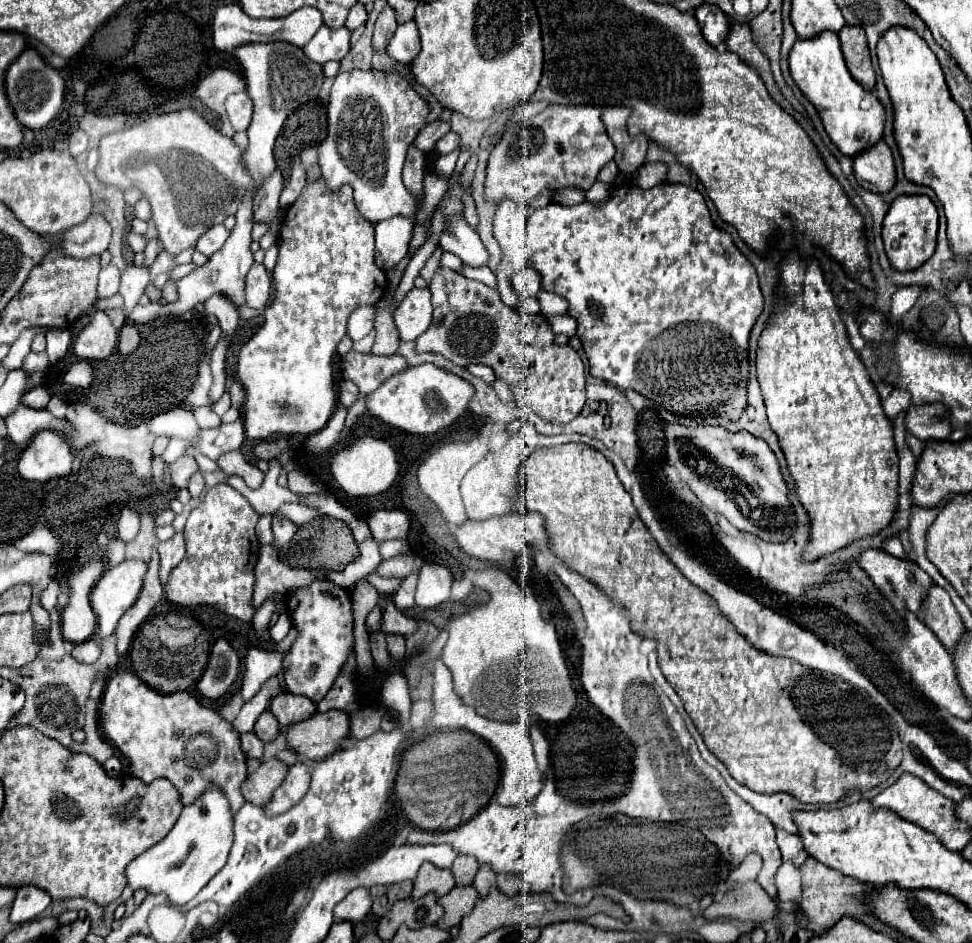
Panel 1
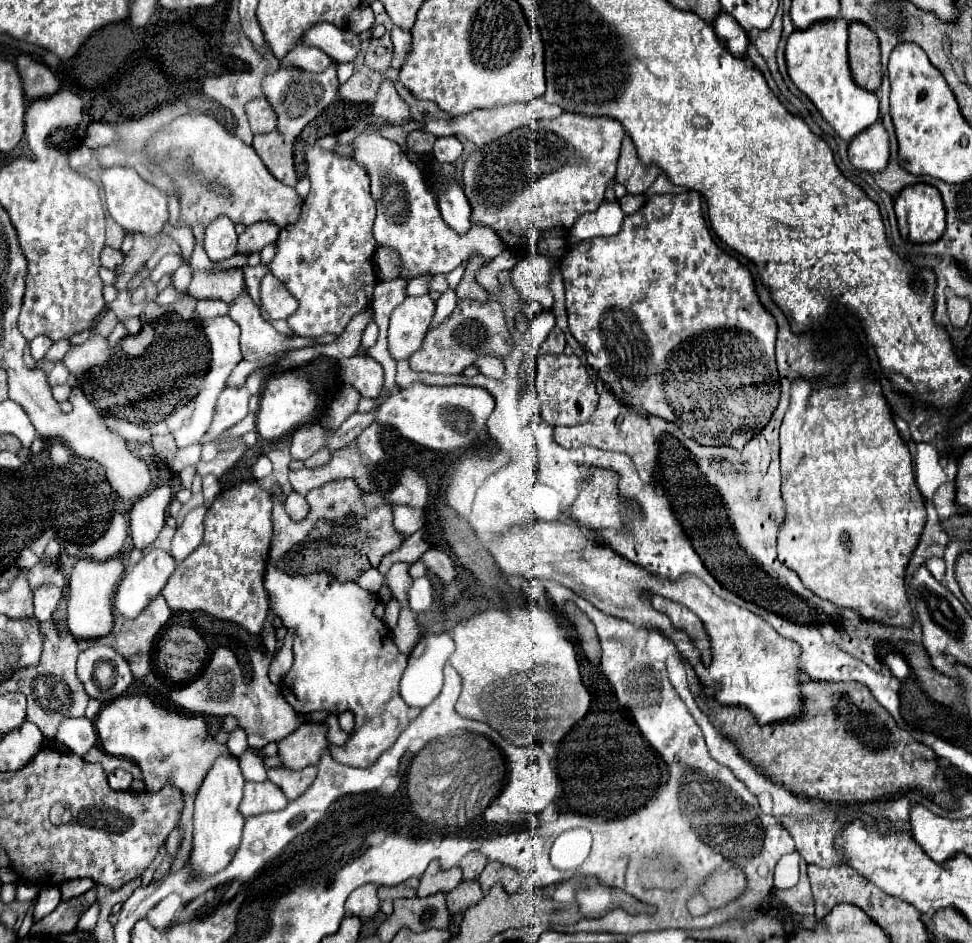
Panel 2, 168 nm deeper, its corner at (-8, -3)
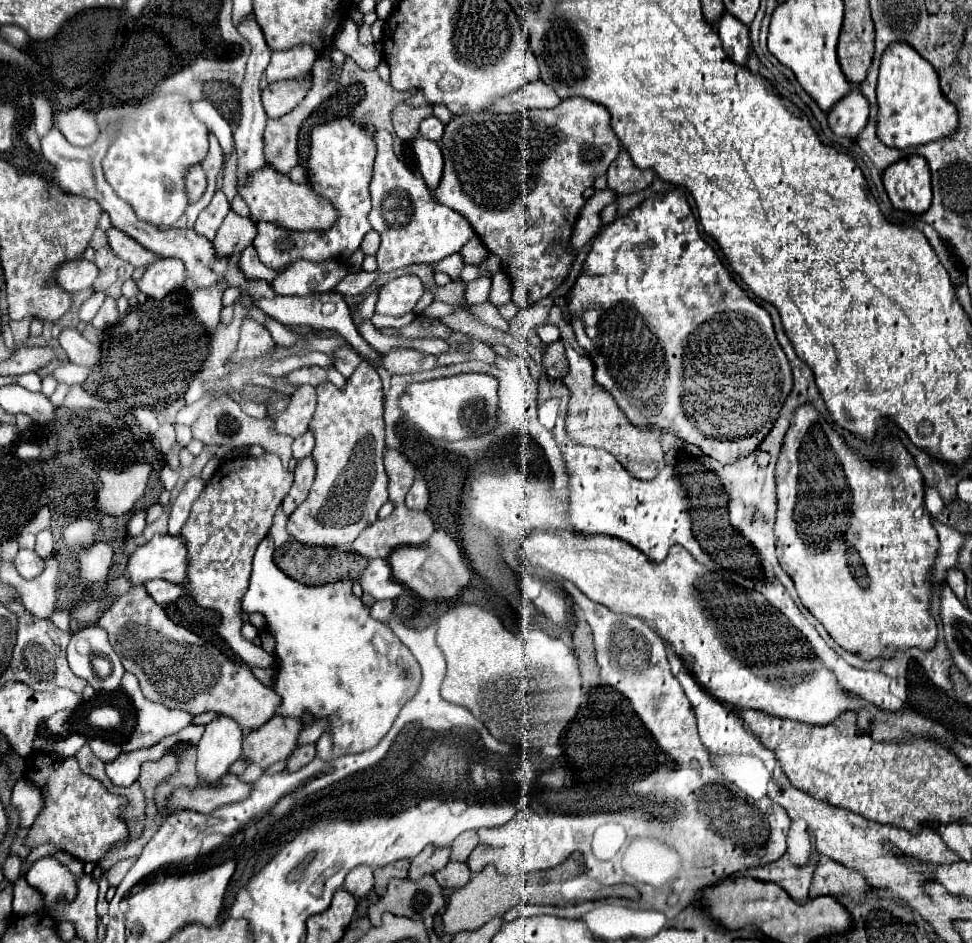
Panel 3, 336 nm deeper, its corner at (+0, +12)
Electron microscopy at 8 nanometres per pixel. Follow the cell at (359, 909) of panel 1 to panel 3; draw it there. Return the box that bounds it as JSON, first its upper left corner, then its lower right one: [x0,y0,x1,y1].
[343,865,373,897]

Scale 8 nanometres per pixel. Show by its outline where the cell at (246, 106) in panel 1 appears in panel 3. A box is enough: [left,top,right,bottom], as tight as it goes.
[261,79,311,119]

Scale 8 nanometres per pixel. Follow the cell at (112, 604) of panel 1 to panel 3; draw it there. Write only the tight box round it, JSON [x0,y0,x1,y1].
[127,535,187,585]

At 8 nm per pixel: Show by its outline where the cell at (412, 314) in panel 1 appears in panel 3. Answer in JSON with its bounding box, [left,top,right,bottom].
[375,275,423,315]

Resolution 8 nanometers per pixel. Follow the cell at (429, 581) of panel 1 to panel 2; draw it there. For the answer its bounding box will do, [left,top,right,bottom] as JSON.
[409,576,435,612]

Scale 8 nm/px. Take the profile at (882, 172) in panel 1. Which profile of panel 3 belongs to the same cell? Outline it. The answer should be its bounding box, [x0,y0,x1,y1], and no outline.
[827,87,869,137]

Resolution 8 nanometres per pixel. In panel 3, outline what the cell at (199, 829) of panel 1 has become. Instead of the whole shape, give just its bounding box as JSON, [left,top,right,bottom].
[197,715,243,783]

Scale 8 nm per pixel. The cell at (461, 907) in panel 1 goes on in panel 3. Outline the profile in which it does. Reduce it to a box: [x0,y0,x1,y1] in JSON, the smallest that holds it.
[435,861,471,889]

